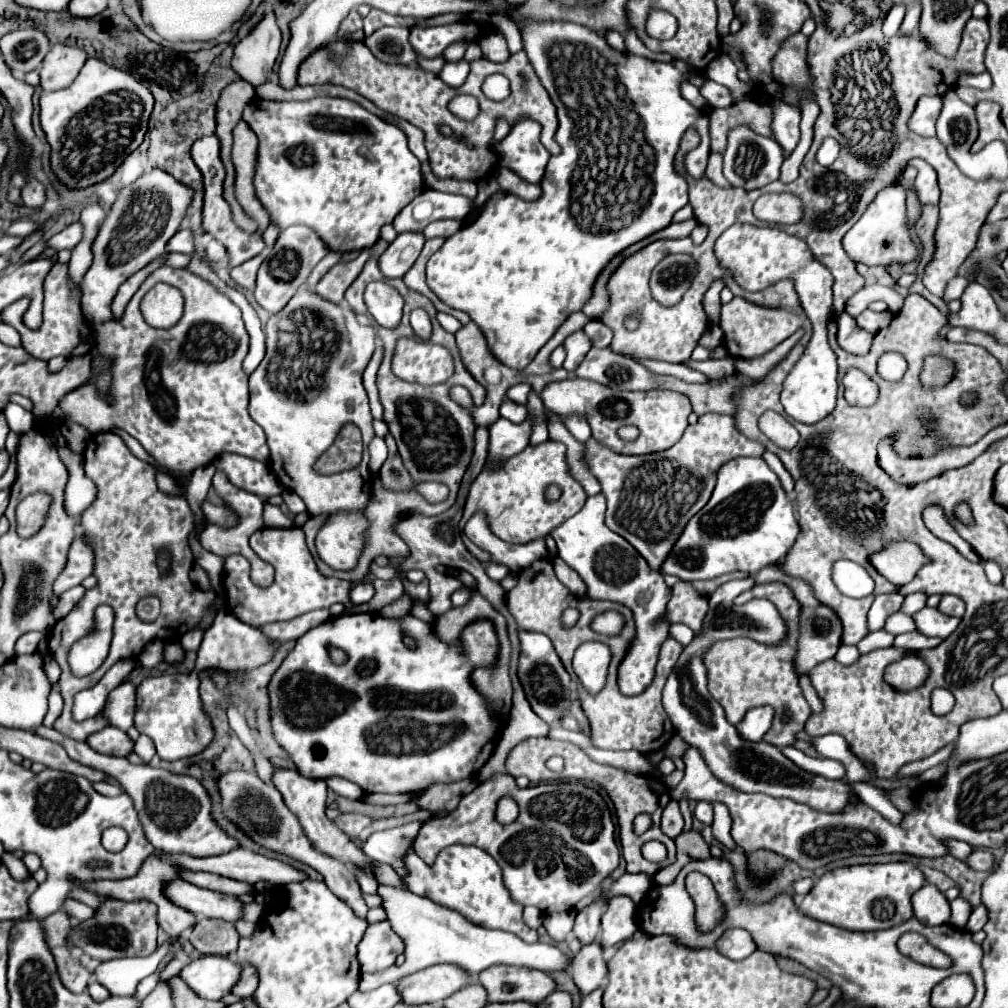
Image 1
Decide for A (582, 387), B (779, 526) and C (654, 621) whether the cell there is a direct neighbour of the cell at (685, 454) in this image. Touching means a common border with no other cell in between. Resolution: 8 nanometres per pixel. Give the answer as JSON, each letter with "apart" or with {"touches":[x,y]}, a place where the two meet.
{"A":{"touches":[640,454]},"B":{"touches":[705,503]},"C":{"touches":[623,537]}}

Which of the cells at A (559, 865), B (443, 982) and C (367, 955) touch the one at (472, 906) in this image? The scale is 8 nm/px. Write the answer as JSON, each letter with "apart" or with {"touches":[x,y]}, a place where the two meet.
{"A":{"touches":[481,850]},"B":"apart","C":"apart"}

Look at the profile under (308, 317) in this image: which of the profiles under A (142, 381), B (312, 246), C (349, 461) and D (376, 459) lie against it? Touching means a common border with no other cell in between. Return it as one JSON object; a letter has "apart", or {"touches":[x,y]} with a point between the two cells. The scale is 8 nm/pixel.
{"A":{"touches":[257,422]},"B":{"touches":[287,301]},"C":{"touches":[331,445]},"D":{"touches":[368,458]}}

